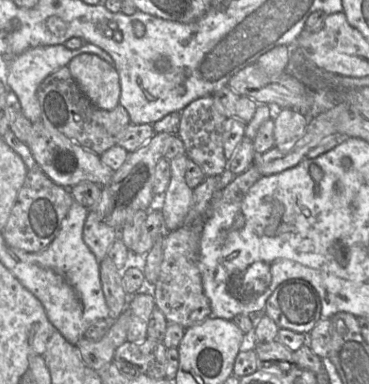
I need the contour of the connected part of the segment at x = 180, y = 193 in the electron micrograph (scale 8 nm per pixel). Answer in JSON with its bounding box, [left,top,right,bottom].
[154,154,193,232]

